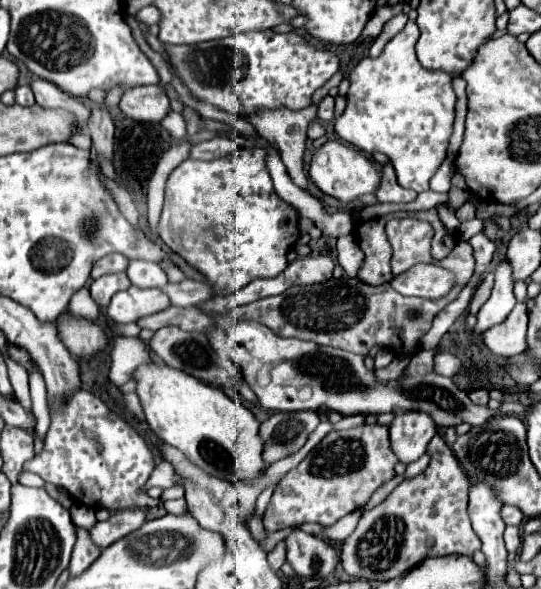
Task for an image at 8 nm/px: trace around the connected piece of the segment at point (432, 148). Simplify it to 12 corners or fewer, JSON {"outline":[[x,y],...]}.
{"outline":[[418,25],[350,71],[336,133],[430,189],[452,135],[448,73]]}

